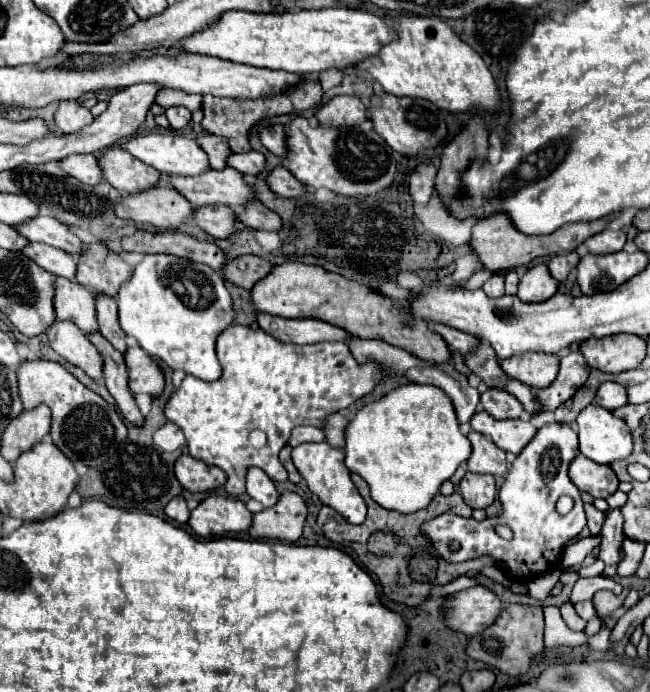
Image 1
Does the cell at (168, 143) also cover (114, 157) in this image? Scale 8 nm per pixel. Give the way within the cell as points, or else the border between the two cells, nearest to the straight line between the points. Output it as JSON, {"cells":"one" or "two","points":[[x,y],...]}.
{"cells":"two","points":[[121,147],[129,154],[132,154],[132,157],[158,170],[161,176]]}

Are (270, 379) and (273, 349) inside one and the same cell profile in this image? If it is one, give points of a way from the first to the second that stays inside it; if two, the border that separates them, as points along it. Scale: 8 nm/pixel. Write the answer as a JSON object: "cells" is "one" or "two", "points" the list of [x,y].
{"cells":"one","points":[[281,361]]}

